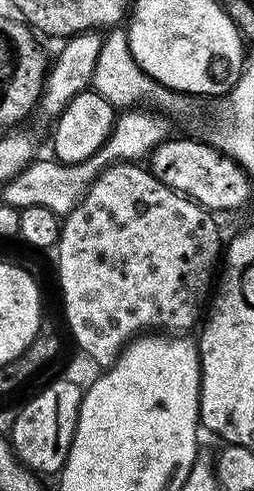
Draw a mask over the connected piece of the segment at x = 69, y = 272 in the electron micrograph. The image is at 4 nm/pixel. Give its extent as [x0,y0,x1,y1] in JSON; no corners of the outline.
[54,162,222,370]

